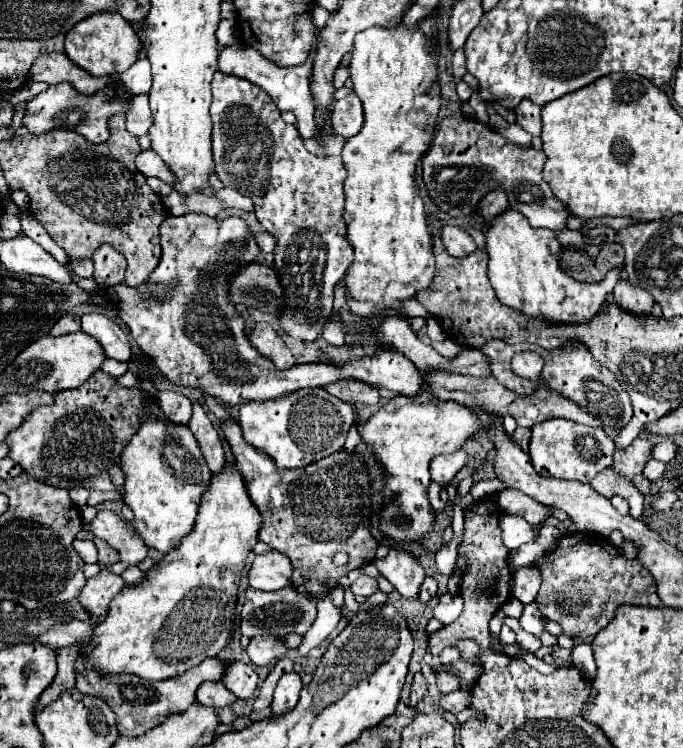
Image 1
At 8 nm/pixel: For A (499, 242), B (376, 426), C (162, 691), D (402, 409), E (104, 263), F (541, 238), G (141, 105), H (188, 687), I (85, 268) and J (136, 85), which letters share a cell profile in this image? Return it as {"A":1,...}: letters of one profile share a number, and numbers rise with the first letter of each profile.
{"A":1,"B":2,"C":3,"D":2,"E":4,"F":1,"G":5,"H":3,"I":6,"J":7}

